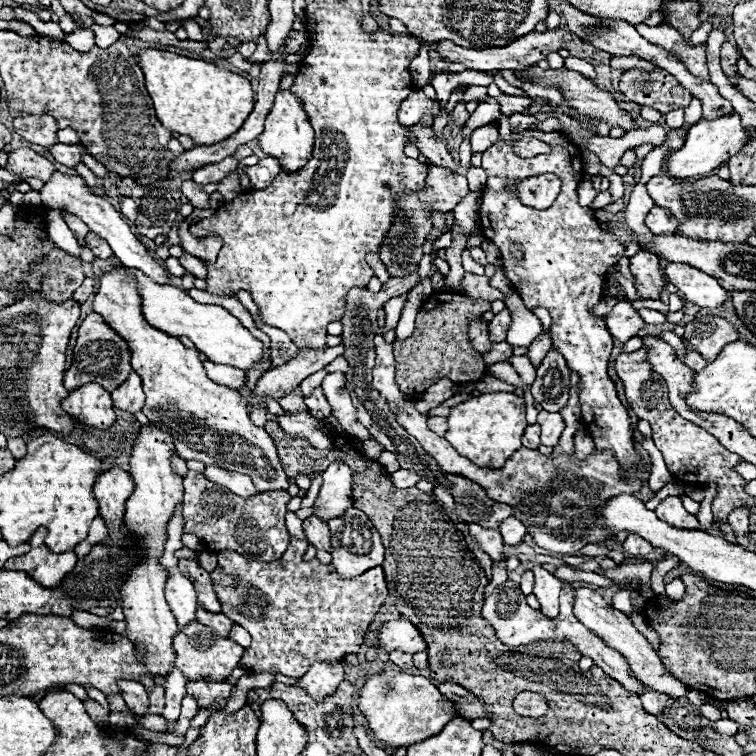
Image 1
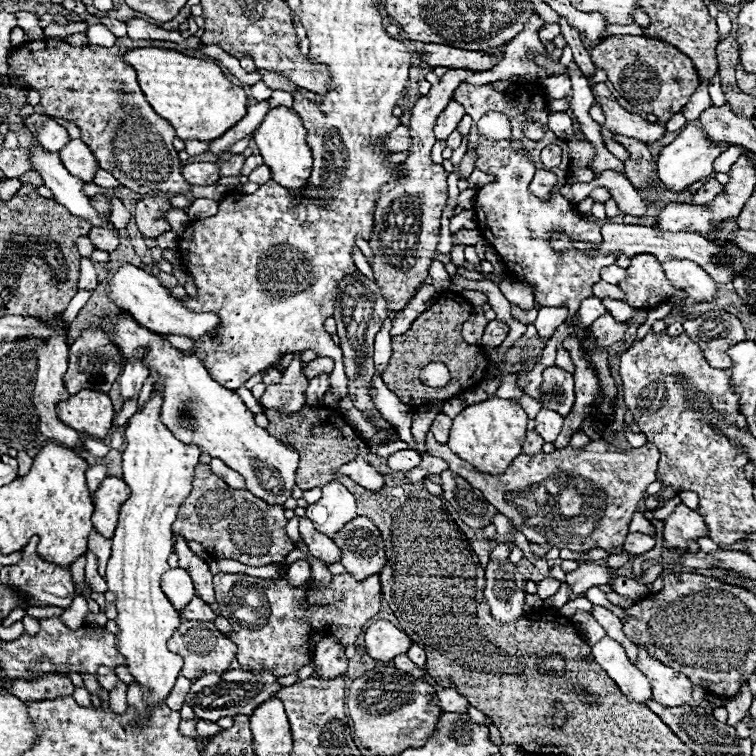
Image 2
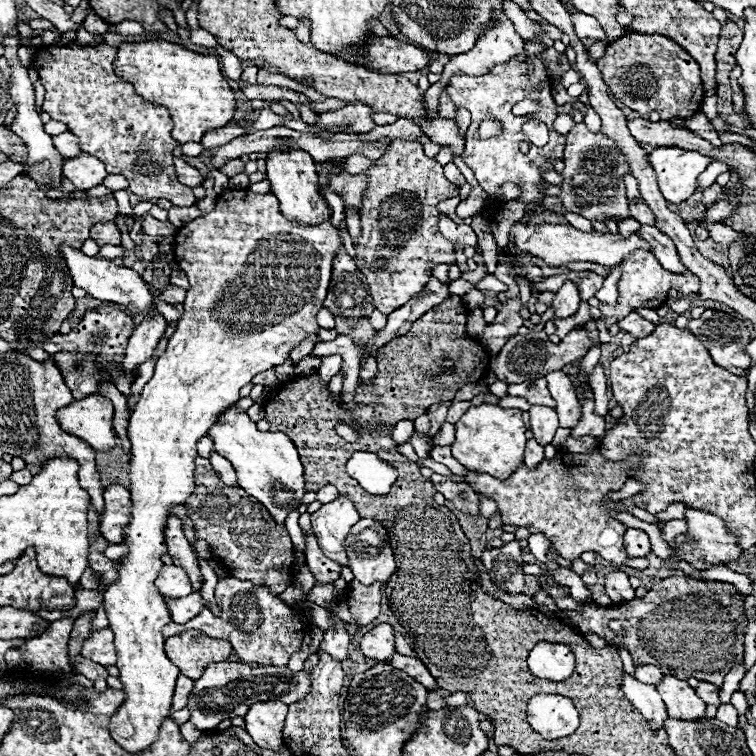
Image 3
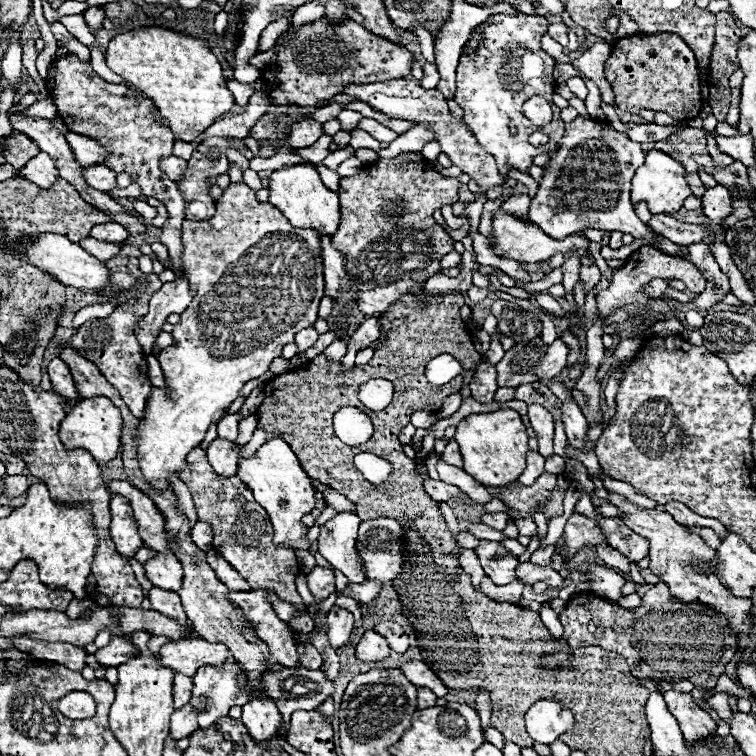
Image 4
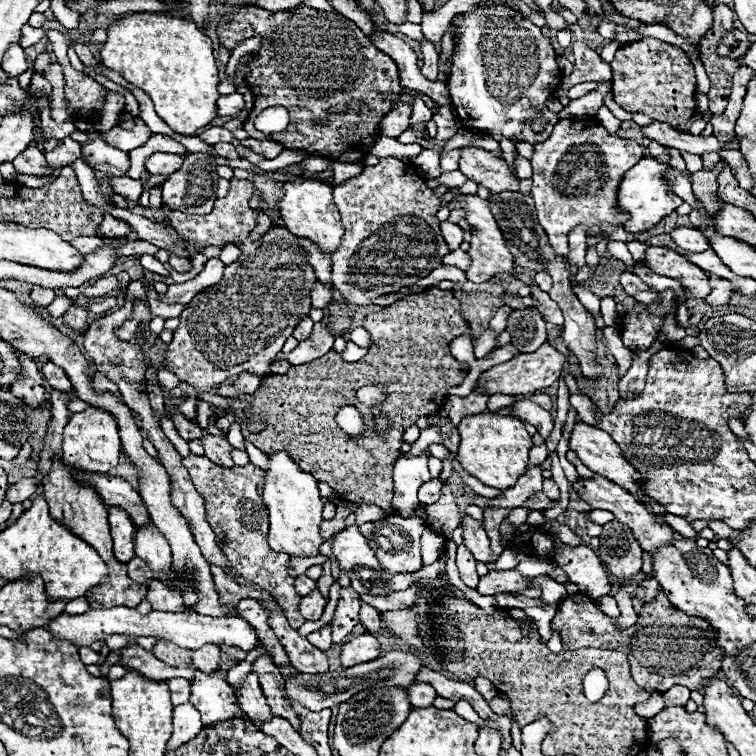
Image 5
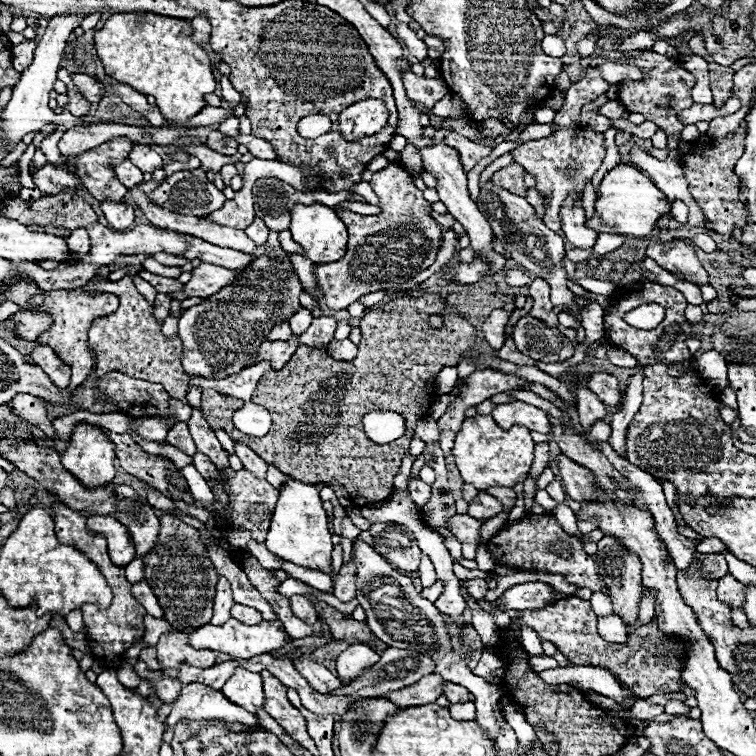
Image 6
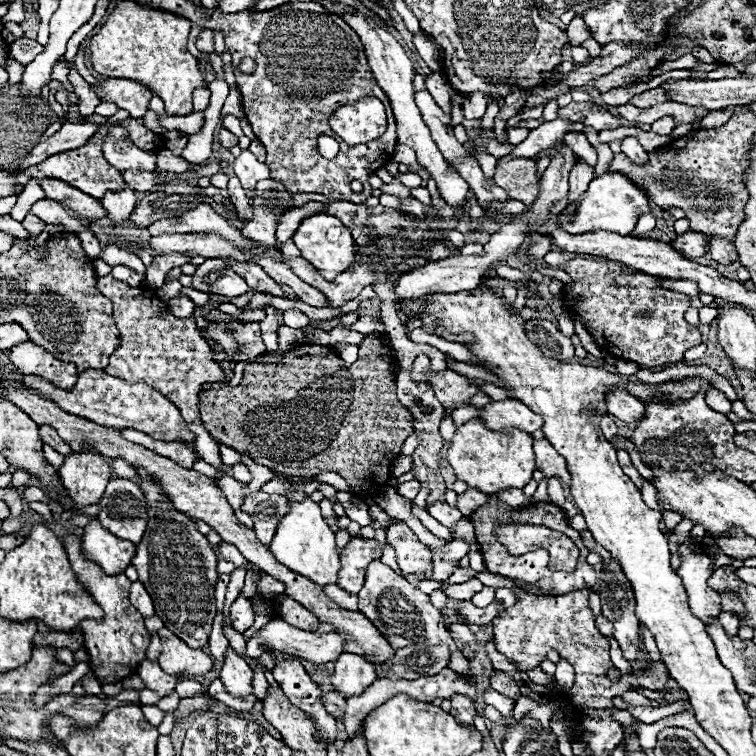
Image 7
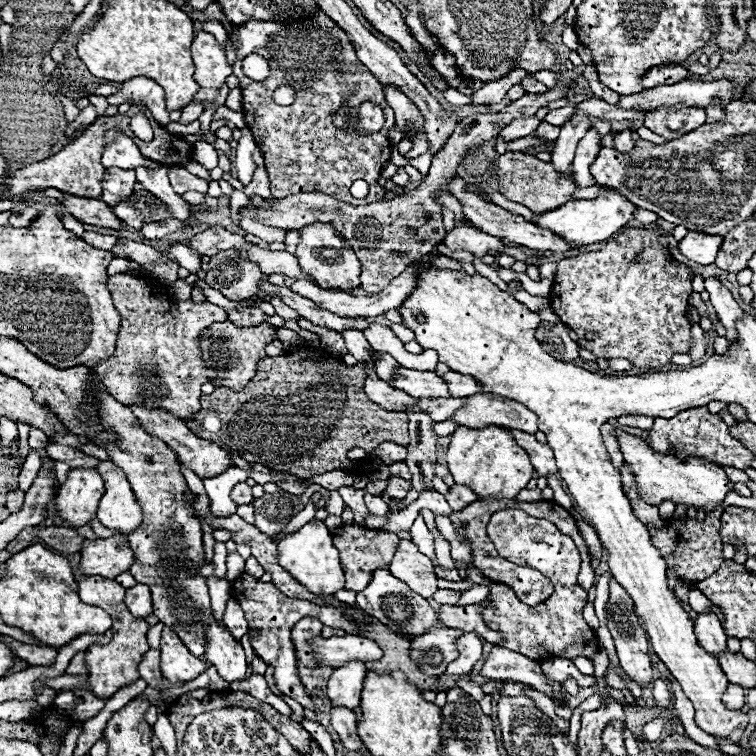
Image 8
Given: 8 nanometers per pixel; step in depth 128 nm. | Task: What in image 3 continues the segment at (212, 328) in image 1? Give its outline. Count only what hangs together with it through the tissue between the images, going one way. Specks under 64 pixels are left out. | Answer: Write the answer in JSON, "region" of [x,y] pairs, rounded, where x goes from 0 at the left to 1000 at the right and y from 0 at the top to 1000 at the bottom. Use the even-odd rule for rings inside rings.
{"region":[[[82,325],[82,336],[85,336],[87,349],[93,354],[93,362],[98,368],[98,376],[116,384],[119,392],[124,392],[135,399],[161,402],[175,418],[193,421],[196,415],[204,413],[204,392],[198,386],[198,376],[193,376],[180,357],[156,352],[148,344],[132,344],[124,339],[114,339],[108,331],[98,331],[90,325]]]}

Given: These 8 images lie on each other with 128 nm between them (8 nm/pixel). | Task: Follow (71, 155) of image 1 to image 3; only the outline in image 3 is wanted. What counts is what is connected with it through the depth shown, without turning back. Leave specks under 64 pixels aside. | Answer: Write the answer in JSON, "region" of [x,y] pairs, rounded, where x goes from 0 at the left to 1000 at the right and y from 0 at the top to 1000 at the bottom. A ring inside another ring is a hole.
{"region":[[[106,201],[103,206],[85,212],[85,233],[101,249],[116,251],[116,249],[135,243],[135,238],[143,233],[143,228],[140,228],[138,217],[130,214],[130,209],[124,209],[122,204]]]}

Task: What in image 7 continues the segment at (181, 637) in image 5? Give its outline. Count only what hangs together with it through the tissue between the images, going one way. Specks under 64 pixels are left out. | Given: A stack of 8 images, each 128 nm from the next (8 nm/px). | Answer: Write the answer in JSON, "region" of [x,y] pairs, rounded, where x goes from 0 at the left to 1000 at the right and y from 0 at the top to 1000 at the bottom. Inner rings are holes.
{"region":[[[319,750],[313,751],[304,759],[304,770],[300,775],[300,783],[296,798],[296,815],[299,823],[302,823],[302,828],[307,831],[306,821],[303,819],[304,803],[315,787],[319,784],[320,776],[323,774],[323,767],[325,762],[325,754]],[[360,817],[349,831],[344,831],[333,844],[325,847],[325,868],[339,873],[349,862],[365,860],[365,862],[376,862],[376,865],[389,865],[389,868],[402,870],[407,876],[439,876],[439,873],[444,873],[455,862],[452,852],[455,852],[455,844],[450,839],[444,839],[444,836],[434,836],[429,841],[418,841],[413,836],[394,833],[394,831],[384,828],[373,817]]]}

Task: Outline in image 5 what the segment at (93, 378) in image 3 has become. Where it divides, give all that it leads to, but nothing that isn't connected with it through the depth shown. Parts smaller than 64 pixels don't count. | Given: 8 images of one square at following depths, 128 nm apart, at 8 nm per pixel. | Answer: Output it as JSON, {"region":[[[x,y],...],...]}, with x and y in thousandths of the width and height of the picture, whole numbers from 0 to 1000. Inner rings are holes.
{"region":[[[61,479],[61,481],[56,484],[56,495],[58,495],[58,500],[63,503],[63,508],[66,508],[71,516],[79,516],[79,519],[93,519],[93,516],[95,516],[93,503],[90,503],[87,492],[85,492],[79,484],[74,484],[74,481],[69,481],[69,479]]]}

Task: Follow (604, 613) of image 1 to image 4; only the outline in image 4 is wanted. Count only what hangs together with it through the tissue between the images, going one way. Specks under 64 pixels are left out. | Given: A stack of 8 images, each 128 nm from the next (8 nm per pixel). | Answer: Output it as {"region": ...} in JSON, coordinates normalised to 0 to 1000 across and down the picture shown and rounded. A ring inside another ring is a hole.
{"region":[[[884,913],[878,915],[878,926],[889,947],[897,952],[897,960],[907,981],[921,981],[921,979],[934,976],[937,971],[944,971],[947,955],[937,947],[934,939],[929,939],[918,929],[918,923],[910,915]]]}

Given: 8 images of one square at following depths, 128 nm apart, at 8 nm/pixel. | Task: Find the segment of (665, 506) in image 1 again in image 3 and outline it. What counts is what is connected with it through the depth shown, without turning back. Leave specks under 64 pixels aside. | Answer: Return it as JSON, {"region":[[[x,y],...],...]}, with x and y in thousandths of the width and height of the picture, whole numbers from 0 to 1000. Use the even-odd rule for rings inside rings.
{"region":[[[907,672],[905,688],[910,690],[913,717],[899,717],[897,725],[889,725],[892,735],[907,741],[923,754],[934,754],[950,746],[974,743],[979,725],[974,722],[971,706],[963,704],[958,690],[937,677]]]}

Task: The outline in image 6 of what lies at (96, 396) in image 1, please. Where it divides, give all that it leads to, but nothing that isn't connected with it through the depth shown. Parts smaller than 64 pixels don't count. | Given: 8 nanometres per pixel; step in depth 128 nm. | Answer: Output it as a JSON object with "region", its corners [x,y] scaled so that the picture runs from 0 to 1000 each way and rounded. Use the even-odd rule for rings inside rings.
{"region":[[[106,558],[98,563],[93,587],[82,601],[85,619],[116,646],[148,638],[153,595],[135,563]]]}

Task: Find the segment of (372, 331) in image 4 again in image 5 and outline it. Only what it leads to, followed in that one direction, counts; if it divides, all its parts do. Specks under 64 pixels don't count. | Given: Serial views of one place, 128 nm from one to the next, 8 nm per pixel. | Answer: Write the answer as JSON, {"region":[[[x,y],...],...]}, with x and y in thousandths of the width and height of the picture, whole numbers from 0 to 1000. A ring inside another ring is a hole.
{"region":[[[475,431],[470,434],[468,437],[466,437],[463,442],[464,442],[463,450],[467,454],[485,462],[489,459],[492,454],[491,444],[485,439],[485,437],[483,437],[479,431]]]}

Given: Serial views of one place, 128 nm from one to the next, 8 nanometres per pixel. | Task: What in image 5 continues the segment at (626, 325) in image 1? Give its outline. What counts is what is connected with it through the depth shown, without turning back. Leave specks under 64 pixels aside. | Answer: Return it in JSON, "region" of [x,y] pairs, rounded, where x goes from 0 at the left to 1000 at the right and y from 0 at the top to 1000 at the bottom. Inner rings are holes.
{"region":[[[722,452],[709,466],[685,468],[683,474],[638,492],[635,505],[640,505],[638,511],[648,521],[704,521],[704,519],[730,511],[741,500],[741,492],[746,484],[749,484],[749,471]]]}

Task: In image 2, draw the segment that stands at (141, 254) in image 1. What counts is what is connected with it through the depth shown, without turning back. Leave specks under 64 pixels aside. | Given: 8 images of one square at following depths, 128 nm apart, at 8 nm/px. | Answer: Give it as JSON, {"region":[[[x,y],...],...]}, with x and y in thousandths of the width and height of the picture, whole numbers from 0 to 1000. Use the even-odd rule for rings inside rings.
{"region":[[[40,196],[40,206],[50,230],[58,235],[58,243],[69,251],[71,265],[77,270],[87,272],[93,283],[119,294],[122,299],[146,296],[146,288],[140,283],[132,283],[130,278],[124,278],[122,262],[111,257],[111,241],[90,230],[90,225],[82,220],[74,201]]]}

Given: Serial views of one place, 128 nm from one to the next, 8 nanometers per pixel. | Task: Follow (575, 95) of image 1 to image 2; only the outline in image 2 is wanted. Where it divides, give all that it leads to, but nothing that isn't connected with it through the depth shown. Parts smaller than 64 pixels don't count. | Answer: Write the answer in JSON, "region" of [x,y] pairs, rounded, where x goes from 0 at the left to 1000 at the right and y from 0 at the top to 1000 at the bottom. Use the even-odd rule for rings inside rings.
{"region":[[[799,108],[786,111],[783,122],[788,127],[786,138],[791,138],[802,153],[796,164],[799,169],[831,183],[841,183],[847,188],[870,188],[881,177],[878,167],[857,161],[844,151],[836,151],[825,140],[820,140]]]}

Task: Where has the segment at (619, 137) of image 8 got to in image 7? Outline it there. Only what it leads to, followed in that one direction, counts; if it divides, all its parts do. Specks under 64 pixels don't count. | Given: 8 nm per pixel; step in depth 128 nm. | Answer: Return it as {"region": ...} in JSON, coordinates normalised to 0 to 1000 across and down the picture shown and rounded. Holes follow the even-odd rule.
{"region":[[[825,183],[823,188],[823,204],[828,204],[839,217],[857,217],[857,201],[847,193],[841,183]]]}

